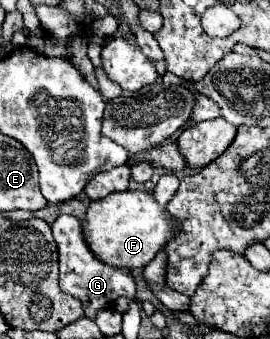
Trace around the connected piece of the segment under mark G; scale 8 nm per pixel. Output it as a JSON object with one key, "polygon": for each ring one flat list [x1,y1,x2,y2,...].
{"polygon":[[60,214,56,222,52,224,54,240,58,244,58,256,60,256,60,288,72,296,76,296,84,304,84,314,88,318,96,316,96,310,100,308,110,308,112,302,118,296,134,298,136,294,136,284,126,268,114,268,110,264,104,264,94,256,90,246,84,240,84,230,82,230,82,220,72,216,72,214]]}

